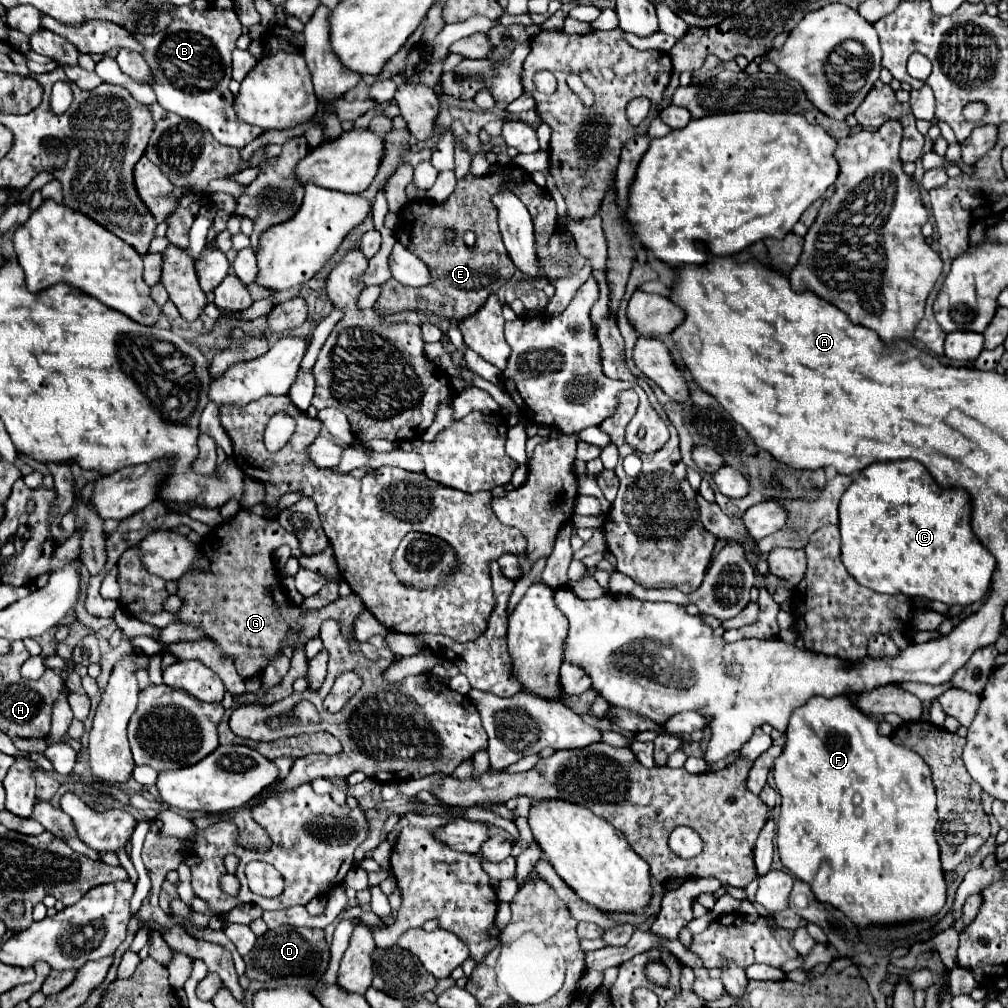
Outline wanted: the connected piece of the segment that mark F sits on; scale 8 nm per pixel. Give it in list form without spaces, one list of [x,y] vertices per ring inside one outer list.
[[[812,697],[808,705],[802,705],[794,709],[788,729],[786,729],[786,745],[782,755],[774,761],[774,781],[776,789],[782,795],[782,807],[780,807],[780,819],[778,819],[778,851],[784,867],[792,871],[802,881],[808,881],[816,899],[822,903],[830,903],[836,909],[844,911],[856,925],[870,925],[870,923],[902,923],[922,917],[932,917],[938,913],[946,903],[946,881],[940,867],[940,853],[936,843],[936,793],[930,779],[930,767],[918,753],[894,745],[890,737],[878,733],[878,721],[872,717],[866,717],[866,713],[858,713],[854,709],[854,697]]]

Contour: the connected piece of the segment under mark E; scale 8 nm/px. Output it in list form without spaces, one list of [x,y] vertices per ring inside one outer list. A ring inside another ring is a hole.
[[[468,173],[456,183],[456,189],[446,201],[434,203],[428,199],[412,201],[410,209],[424,209],[420,219],[412,221],[412,241],[410,247],[416,247],[416,257],[424,259],[430,269],[430,277],[434,277],[434,285],[424,285],[422,289],[404,287],[394,279],[388,279],[382,287],[382,293],[376,301],[378,311],[420,311],[426,315],[436,315],[446,321],[460,321],[466,315],[472,315],[490,293],[496,293],[512,275],[514,263],[510,261],[506,247],[500,237],[496,207],[490,197],[500,189],[502,175],[488,173],[484,177],[474,177]],[[452,227],[456,231],[456,241],[444,241],[444,229]],[[466,231],[476,233],[476,247],[466,247],[462,235]]]

